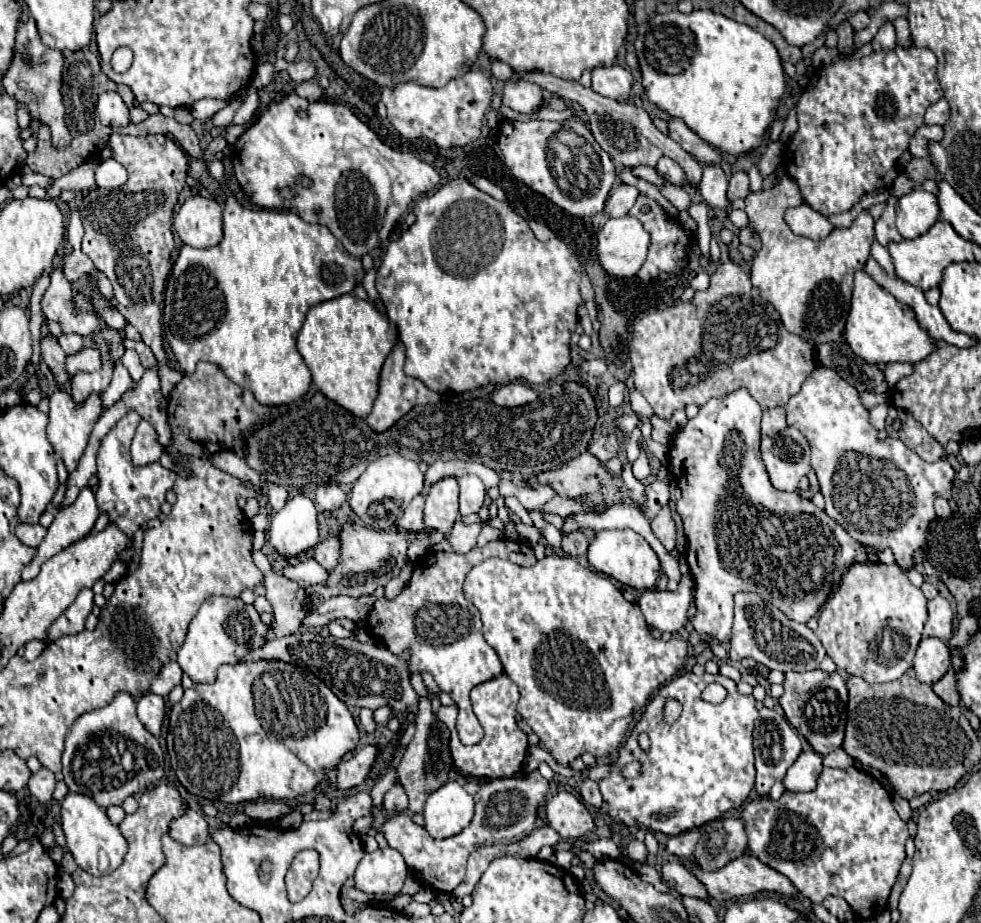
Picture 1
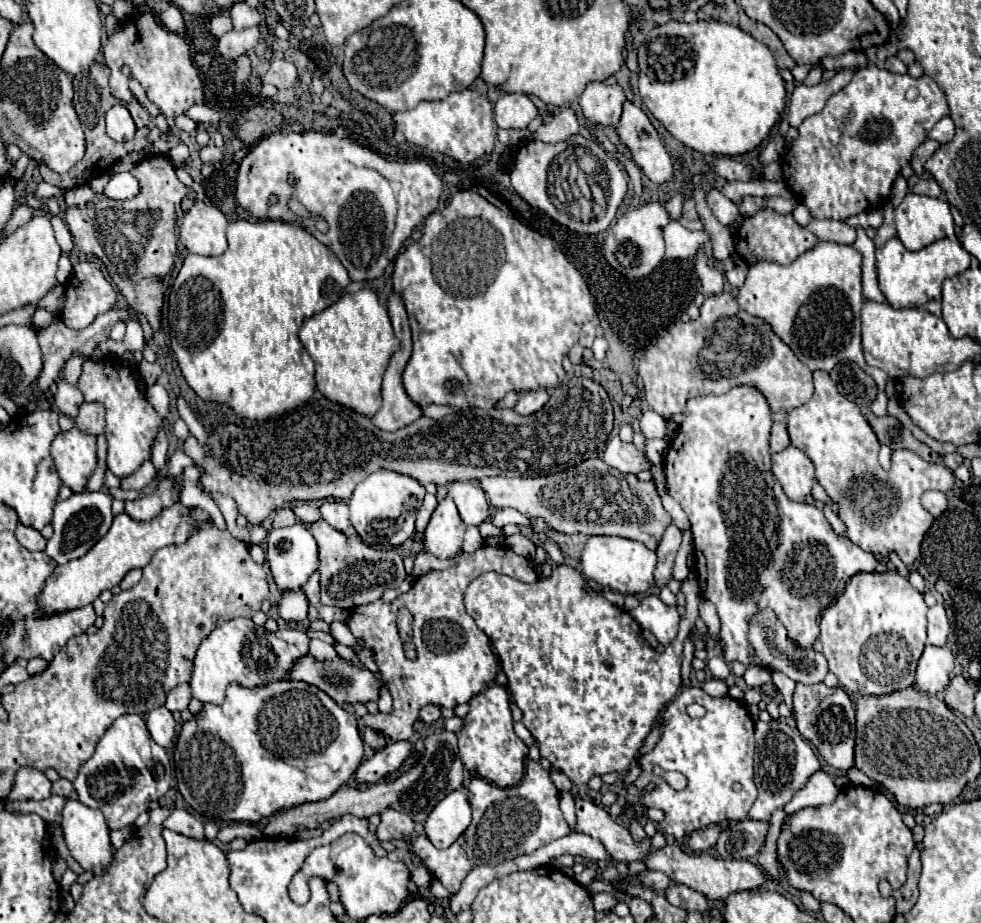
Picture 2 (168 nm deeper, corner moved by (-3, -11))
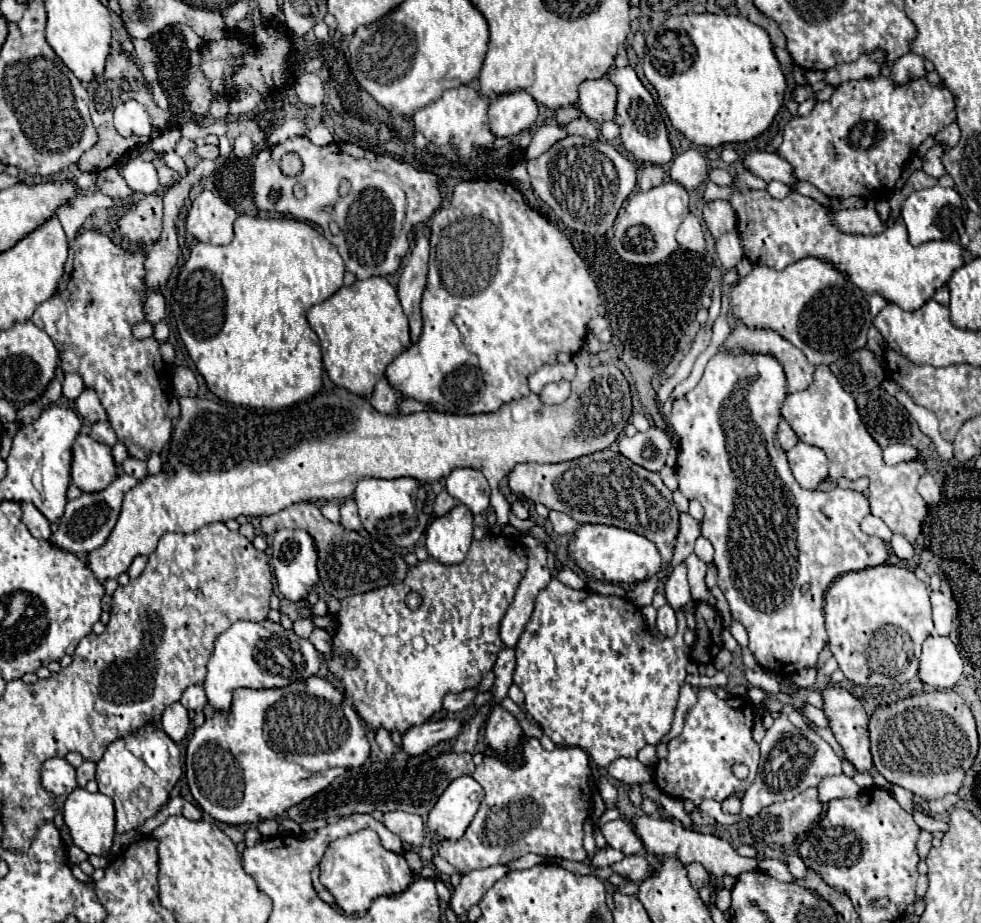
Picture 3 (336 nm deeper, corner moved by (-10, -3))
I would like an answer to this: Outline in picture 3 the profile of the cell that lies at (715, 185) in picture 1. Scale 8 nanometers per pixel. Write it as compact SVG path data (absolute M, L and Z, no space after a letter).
M715 200L709 202L703 208L703 220L711 232L711 236L717 240L719 236L723 236L723 232L733 232L737 226L737 218L733 208L729 206L727 200Z

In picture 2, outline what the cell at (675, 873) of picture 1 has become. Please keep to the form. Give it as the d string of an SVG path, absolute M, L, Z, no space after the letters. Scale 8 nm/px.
M654 870L646 872L644 876L640 876L640 882L642 882L644 886L656 890L656 892L664 892L664 888L668 888L668 884L674 884L674 880L670 880L670 878L664 876L662 872L654 872Z

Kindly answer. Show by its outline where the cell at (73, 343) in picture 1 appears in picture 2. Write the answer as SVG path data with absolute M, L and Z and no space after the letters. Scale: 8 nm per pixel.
M72 356L72 360L68 360L68 364L64 366L64 378L70 382L70 384L76 384L78 378L80 378L80 368L84 364L84 356Z

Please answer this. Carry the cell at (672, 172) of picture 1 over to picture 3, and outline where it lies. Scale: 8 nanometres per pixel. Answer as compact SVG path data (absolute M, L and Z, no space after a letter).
M611 66L611 70L607 72L607 80L611 80L611 84L617 86L615 122L621 130L621 142L623 142L625 150L631 152L635 158L639 158L643 162L657 164L657 166L665 166L667 162L671 162L673 152L671 152L671 144L667 138L667 128L663 122L663 116L657 110L655 100L649 94L649 90L637 78L635 70L631 66L625 66L625 68Z

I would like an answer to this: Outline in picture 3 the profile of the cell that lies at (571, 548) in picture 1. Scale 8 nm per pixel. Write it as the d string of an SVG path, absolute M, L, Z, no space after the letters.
M555 510L549 512L549 520L551 520L551 526L553 526L553 530L555 530L557 534L571 534L571 532L575 532L577 526L579 526L571 516L567 516L567 514L563 514L563 512L555 512Z

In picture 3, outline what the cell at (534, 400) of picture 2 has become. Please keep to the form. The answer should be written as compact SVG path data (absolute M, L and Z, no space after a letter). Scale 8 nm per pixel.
M561 380L555 384L547 384L539 396L545 404L561 404L563 400L567 400L569 394L571 394L571 384L567 380Z

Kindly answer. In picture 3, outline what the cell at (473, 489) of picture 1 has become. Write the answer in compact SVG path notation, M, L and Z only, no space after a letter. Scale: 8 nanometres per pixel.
M457 468L447 476L445 490L461 500L475 516L485 512L489 508L489 494L491 488L485 480L485 476L479 470L473 468Z

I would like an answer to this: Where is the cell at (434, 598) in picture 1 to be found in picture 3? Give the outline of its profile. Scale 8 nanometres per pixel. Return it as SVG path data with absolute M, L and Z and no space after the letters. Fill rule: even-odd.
M487 534L483 540L475 540L461 564L441 564L433 558L419 562L419 566L409 566L403 582L389 584L387 588L375 588L375 592L363 592L341 600L341 610L337 614L337 628L333 634L333 654L325 656L329 672L343 684L349 694L353 708L371 732L385 728L391 732L407 732L407 728L427 722L443 706L443 696L449 692L463 692L467 688L479 686L483 676L493 668L497 654L505 648L499 626L513 602L515 590L525 576L527 554L517 538L507 538L501 534ZM415 590L421 594L423 604L417 610L409 610L405 596ZM421 636L425 640L423 650L413 648L413 638ZM345 656L355 656L357 666L347 668Z

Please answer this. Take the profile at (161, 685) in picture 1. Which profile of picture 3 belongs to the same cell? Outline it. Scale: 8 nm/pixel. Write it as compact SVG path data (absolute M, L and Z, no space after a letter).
M201 684L197 686L189 686L183 696L181 696L181 704L187 708L187 710L203 710L207 706L207 696L205 696L205 690Z

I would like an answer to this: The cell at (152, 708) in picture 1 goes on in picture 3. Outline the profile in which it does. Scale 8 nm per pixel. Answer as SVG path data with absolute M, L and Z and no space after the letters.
M179 702L167 706L165 712L163 712L163 718L161 718L161 726L163 726L165 734L173 742L183 740L187 736L187 732L189 732L189 714L187 714L187 708L183 708Z

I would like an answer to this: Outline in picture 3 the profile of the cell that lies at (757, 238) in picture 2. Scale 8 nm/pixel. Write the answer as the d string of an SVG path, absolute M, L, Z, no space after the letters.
M735 188L727 202L737 214L739 238L751 264L783 270L801 258L815 256L823 262L831 262L851 284L861 288L865 296L877 292L903 310L921 308L935 290L945 286L951 274L963 266L963 248L959 244L931 240L921 246L911 246L907 242L907 228L901 220L883 234L853 236L841 232L833 224L831 210L797 192L789 192L783 200L775 200L767 190L749 188L747 192L741 192Z

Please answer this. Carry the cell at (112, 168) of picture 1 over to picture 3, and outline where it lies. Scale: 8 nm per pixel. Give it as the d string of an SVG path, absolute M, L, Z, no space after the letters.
M137 156L135 160L131 160L129 164L125 164L121 168L123 178L127 180L127 184L141 194L155 194L159 190L159 176L157 170L153 166L151 160L147 160L145 156Z

